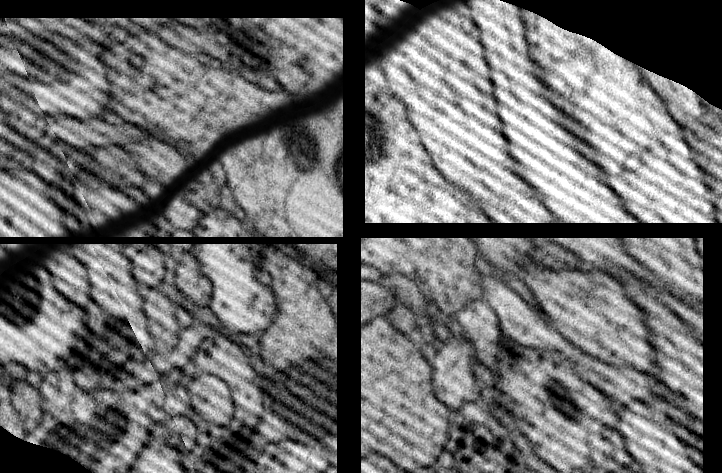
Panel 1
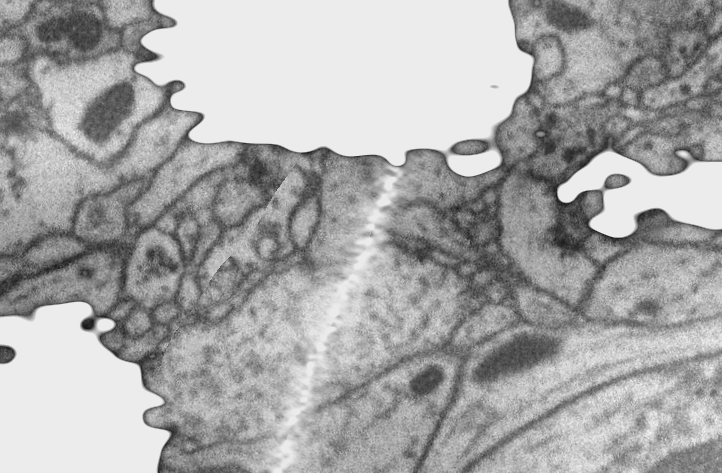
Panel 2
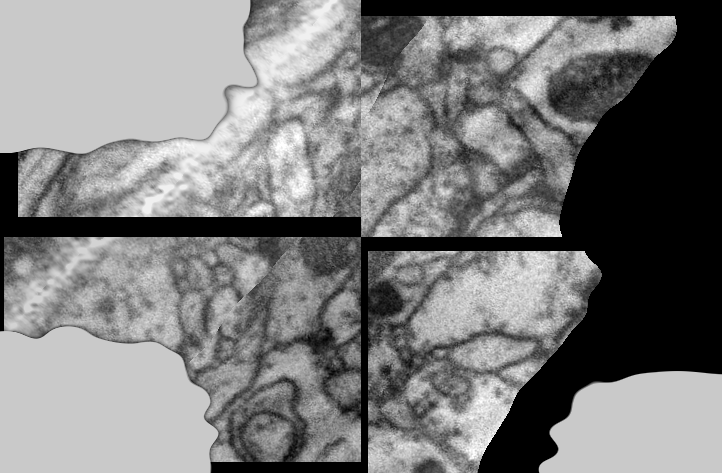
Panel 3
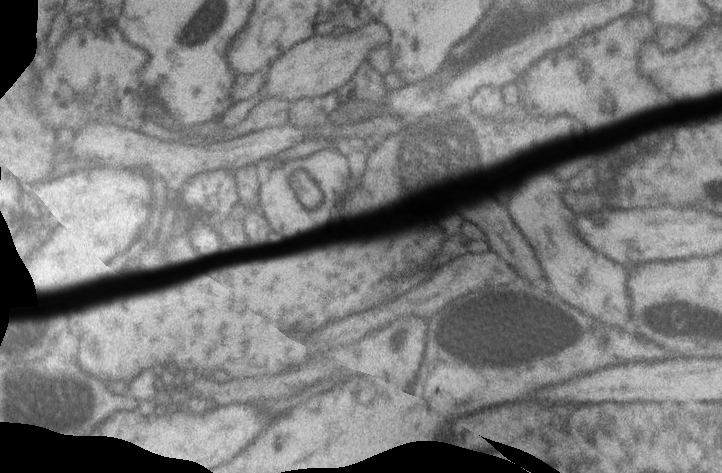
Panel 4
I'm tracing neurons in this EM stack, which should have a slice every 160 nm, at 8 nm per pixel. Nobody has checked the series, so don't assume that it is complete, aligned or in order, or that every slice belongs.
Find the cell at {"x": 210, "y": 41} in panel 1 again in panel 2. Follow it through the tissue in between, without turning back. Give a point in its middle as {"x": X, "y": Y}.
{"x": 252, "y": 459}

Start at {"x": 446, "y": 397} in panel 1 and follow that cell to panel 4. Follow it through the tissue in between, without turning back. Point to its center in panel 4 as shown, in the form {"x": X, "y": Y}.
{"x": 585, "y": 280}

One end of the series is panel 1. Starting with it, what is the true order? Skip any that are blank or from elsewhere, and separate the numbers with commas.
1, 2, 4, 3

